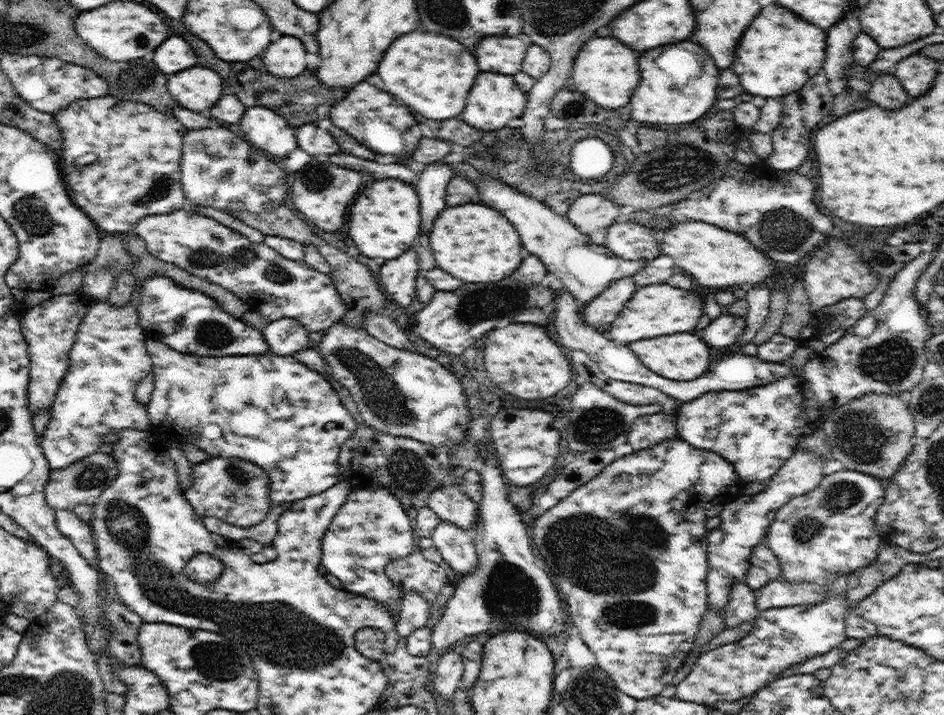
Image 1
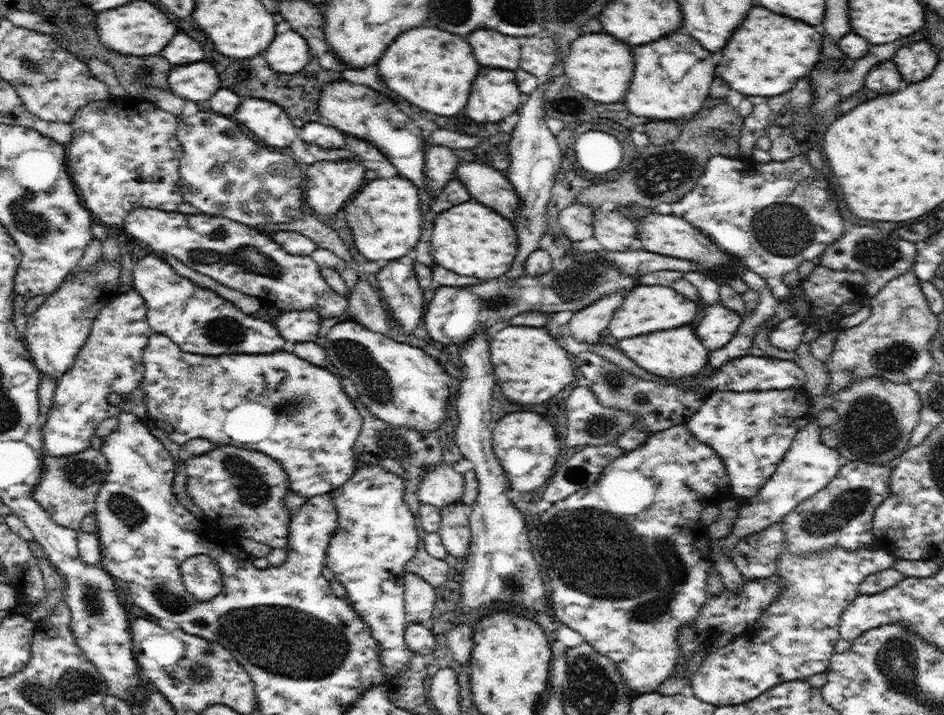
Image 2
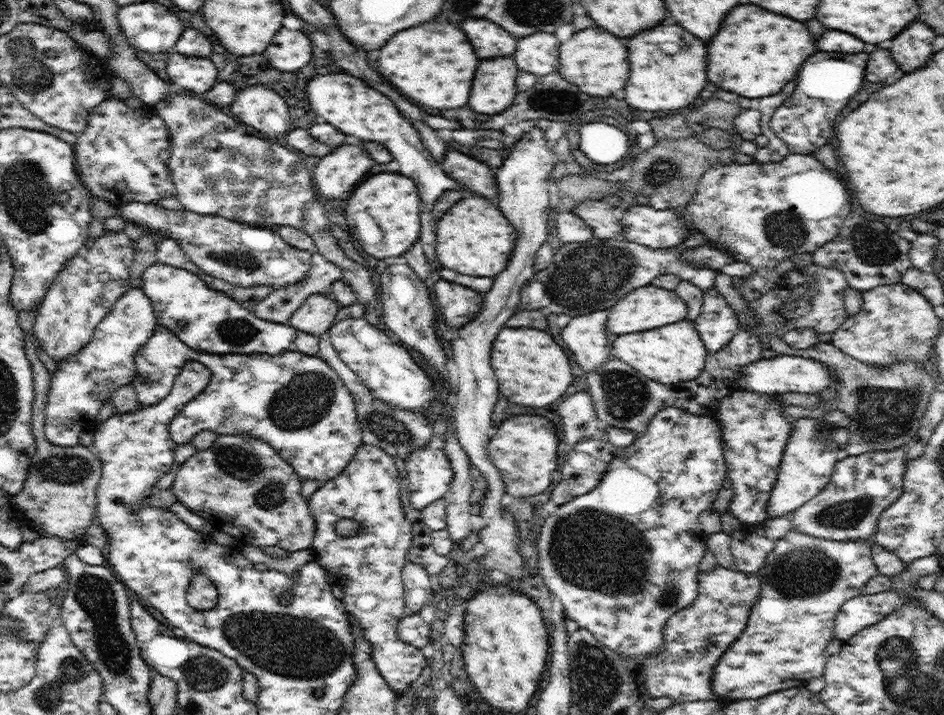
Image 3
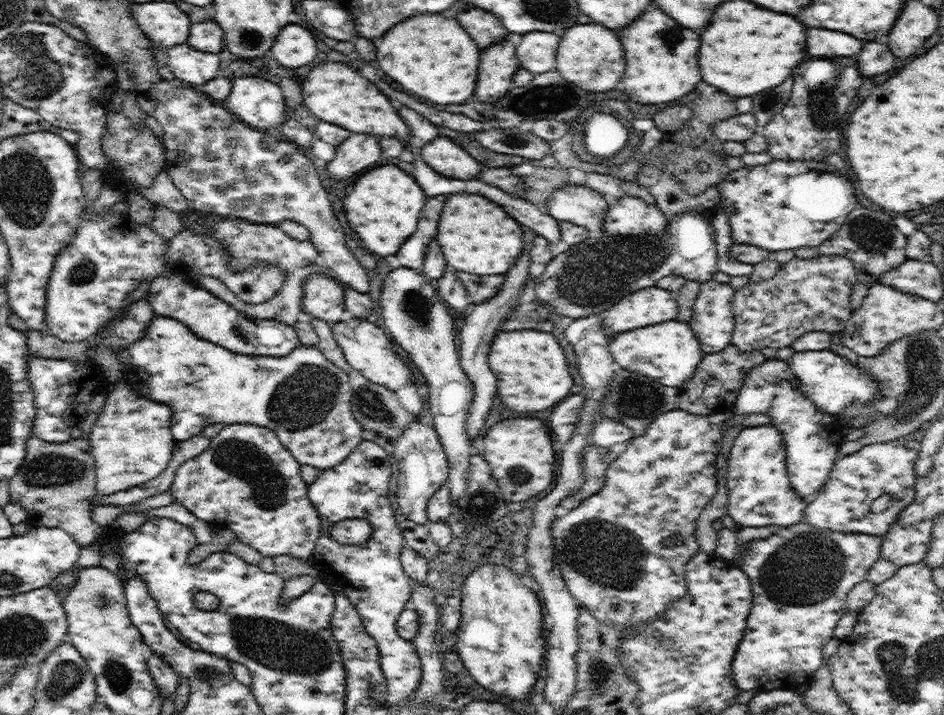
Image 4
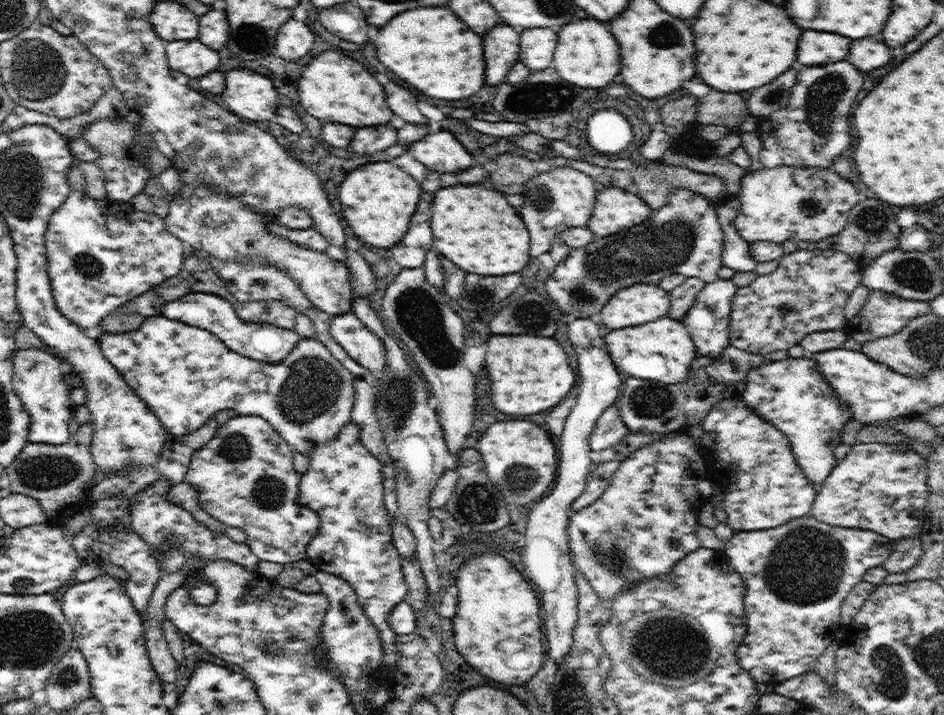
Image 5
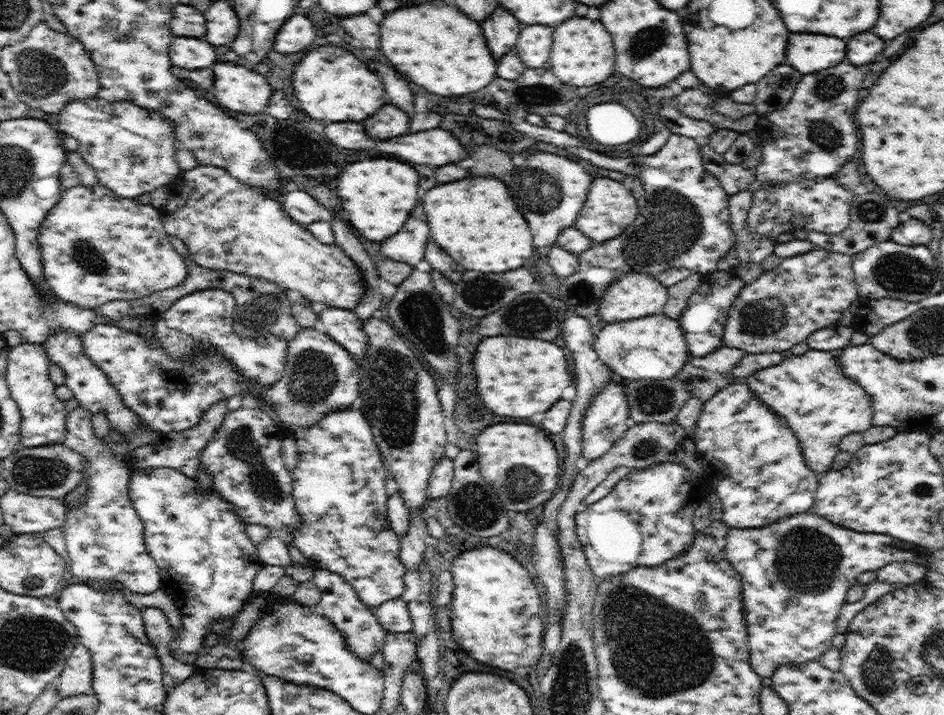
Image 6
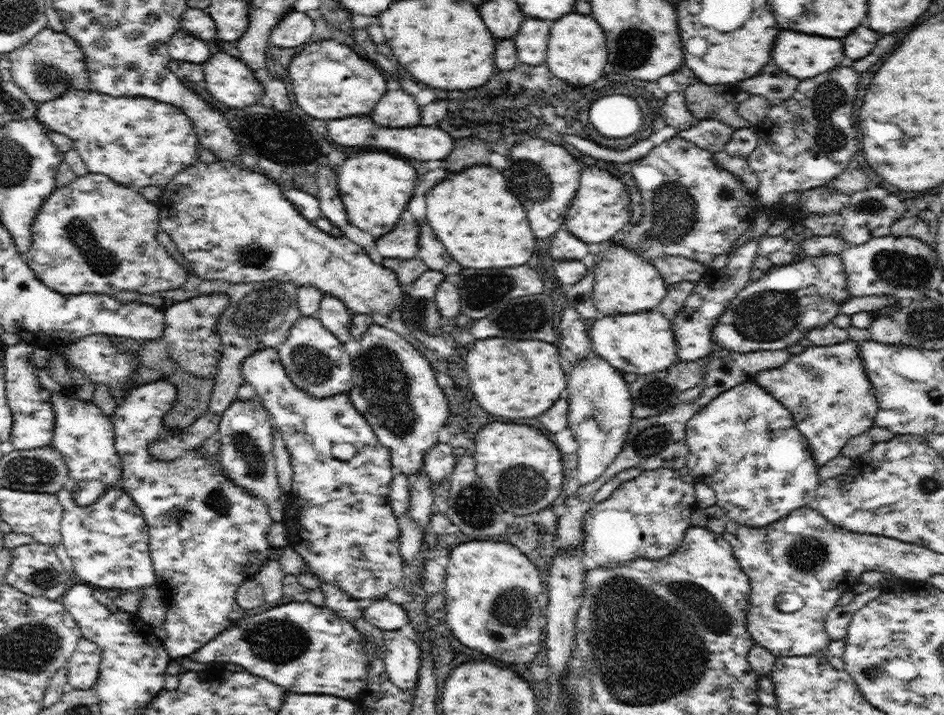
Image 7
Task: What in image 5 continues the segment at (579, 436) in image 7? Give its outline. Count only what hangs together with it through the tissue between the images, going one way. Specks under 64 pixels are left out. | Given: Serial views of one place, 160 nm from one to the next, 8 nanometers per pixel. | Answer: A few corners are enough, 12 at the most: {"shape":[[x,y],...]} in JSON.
{"shape":[[616,404],[596,421],[589,441],[596,452],[629,433]]}

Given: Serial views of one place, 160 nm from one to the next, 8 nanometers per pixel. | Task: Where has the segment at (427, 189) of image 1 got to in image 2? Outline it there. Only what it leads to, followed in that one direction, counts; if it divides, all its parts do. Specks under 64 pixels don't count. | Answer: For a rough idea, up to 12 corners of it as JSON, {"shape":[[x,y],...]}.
{"shape":[[426,146],[426,174],[436,198],[458,166],[446,146]]}

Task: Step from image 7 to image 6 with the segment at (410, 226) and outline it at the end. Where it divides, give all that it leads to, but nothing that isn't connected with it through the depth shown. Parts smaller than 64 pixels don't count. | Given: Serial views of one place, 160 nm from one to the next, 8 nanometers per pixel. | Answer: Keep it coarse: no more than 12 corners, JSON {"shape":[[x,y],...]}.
{"shape":[[418,204],[400,234],[380,249],[388,258],[414,267],[424,258],[426,214]]}

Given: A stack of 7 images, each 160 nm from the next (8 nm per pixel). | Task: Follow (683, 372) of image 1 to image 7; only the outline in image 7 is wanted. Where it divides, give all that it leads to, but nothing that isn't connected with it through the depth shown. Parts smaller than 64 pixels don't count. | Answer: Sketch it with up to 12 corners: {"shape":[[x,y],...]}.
{"shape":[[656,310],[604,316],[596,354],[628,378],[677,361],[671,321]]}

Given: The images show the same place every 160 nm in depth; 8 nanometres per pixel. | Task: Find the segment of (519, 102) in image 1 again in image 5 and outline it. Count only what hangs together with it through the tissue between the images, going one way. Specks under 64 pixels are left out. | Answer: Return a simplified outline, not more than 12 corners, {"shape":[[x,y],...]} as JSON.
{"shape":[[496,24],[484,36],[486,84],[519,60],[519,31]]}

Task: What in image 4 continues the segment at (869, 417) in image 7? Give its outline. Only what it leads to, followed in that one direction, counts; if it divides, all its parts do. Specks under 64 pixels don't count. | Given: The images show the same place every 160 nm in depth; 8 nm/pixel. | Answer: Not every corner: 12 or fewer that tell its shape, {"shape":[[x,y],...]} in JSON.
{"shape":[[788,360],[749,370],[732,411],[760,413],[785,442],[808,504],[844,440],[797,385]]}

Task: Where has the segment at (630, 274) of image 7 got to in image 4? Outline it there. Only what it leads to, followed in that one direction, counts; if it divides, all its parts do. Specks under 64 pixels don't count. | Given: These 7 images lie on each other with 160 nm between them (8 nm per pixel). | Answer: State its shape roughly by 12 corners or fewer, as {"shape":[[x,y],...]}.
{"shape":[[656,285],[602,313],[610,333],[677,318],[677,300]]}

